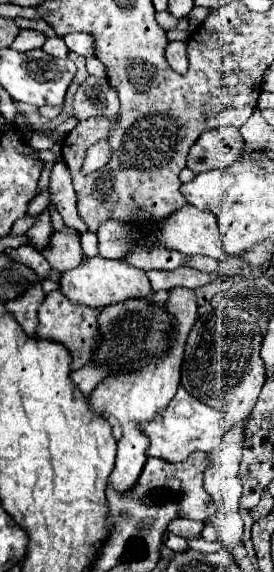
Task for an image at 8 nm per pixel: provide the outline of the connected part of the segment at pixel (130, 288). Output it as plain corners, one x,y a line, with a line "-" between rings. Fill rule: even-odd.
95,256
95,258
87,258
77,268
63,272
61,292
73,304
103,308
105,304
117,304
119,300
127,300
131,296
149,296
151,286
145,272
125,264
125,260
107,260
107,258

